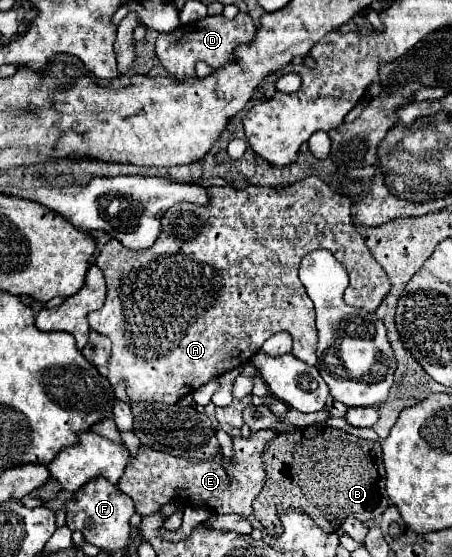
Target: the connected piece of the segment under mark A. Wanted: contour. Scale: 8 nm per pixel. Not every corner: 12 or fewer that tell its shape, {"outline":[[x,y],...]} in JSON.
{"outline":[[318,177],[208,187],[148,249],[110,239],[108,379],[176,403],[288,331],[316,365],[298,265],[346,303],[390,281]]}

